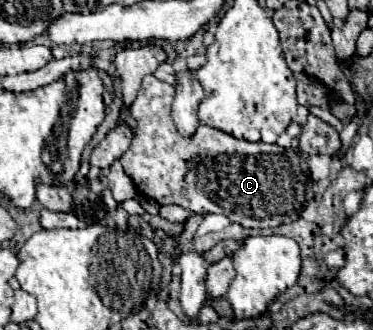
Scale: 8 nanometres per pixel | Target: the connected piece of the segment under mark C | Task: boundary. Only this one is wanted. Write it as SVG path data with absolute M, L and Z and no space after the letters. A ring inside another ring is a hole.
M147 75L143 85L131 103L131 115L137 121L133 131L133 141L129 149L121 157L121 165L125 175L131 177L141 195L153 199L159 205L179 205L193 213L219 213L233 221L233 217L249 217L251 221L233 221L243 227L277 227L283 223L293 223L299 219L301 209L313 199L313 179L309 167L301 155L295 155L293 149L283 149L267 143L249 143L235 137L227 137L227 133L219 129L211 129L201 125L191 137L183 137L173 123L171 116L172 102L175 97L175 86Z

